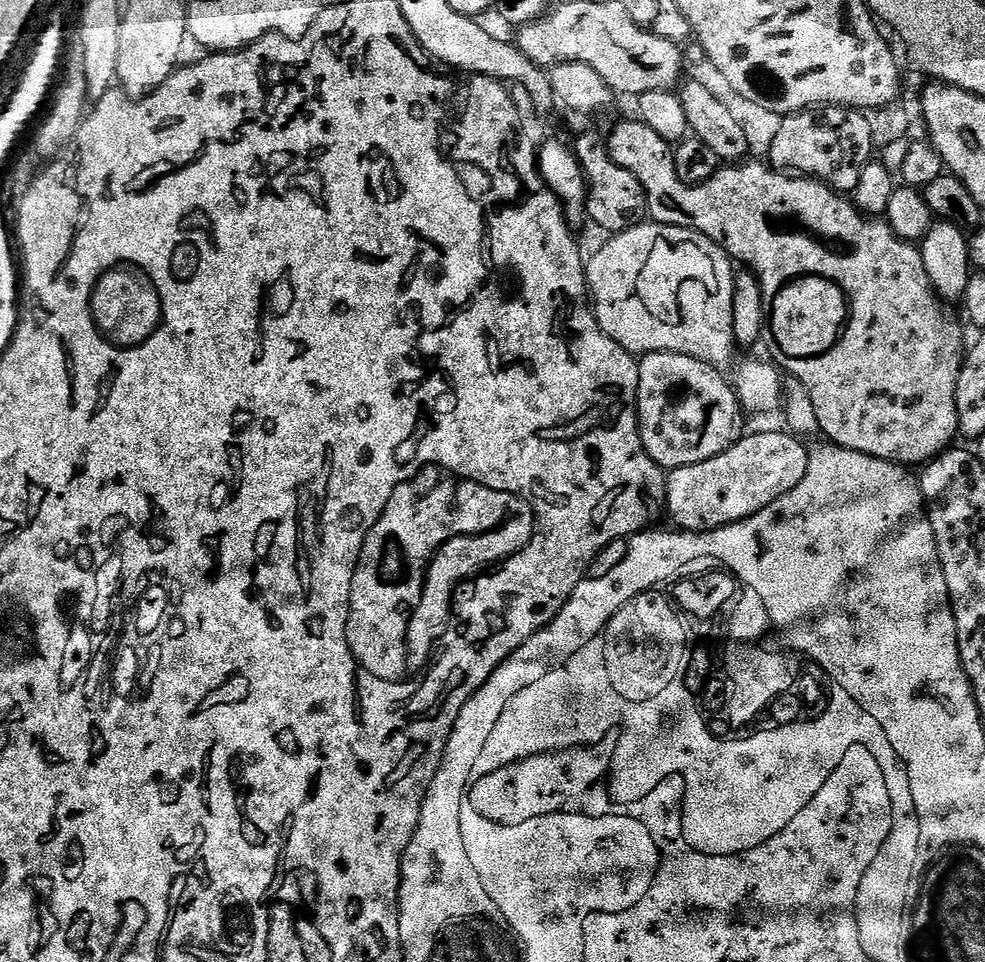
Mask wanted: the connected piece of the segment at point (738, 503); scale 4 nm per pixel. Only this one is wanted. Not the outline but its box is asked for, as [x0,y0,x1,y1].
[666,432,809,532]

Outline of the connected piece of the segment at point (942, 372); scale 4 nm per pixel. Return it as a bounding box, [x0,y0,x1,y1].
[606,119,966,466]

